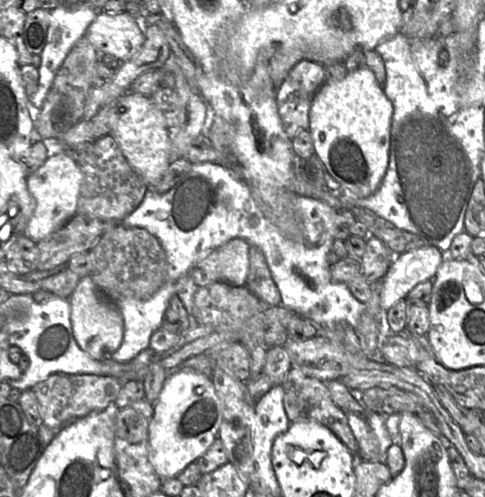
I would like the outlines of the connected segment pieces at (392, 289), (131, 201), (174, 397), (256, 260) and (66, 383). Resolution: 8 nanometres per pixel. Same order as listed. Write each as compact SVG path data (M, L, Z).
M434 245L395 255L380 282L380 306L387 311L419 283L435 277L443 262L442 251Z
M112 135L96 139L72 153L72 157L83 173L77 214L119 223L141 204L148 187L130 166Z
M180 370L168 375L154 403L154 413L149 424L149 460L158 476L162 480L176 478L187 465L195 462L218 438L221 422L221 403L211 378L193 370Z
M250 246L249 250L249 272L246 286L263 303L270 306L281 305L281 295L272 279L265 256L255 246Z
M53 374L31 389L39 403L43 424L57 433L79 418L91 413L111 410L122 384L112 376Z

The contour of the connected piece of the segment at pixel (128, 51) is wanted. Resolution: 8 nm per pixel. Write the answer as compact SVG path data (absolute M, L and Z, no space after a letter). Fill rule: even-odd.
M97 11L84 37L100 54L109 54L120 62L133 57L145 40L141 21L128 12Z

